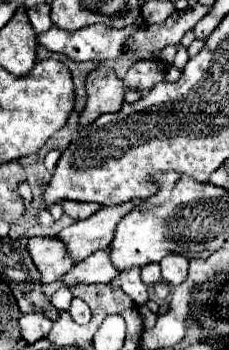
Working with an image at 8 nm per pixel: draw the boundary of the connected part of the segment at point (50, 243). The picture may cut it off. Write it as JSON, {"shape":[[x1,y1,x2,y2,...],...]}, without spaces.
{"shape":[[31,237,27,241,27,249,33,257,33,263,41,271,43,285,61,279,75,265,67,247,57,241,57,237]]}

